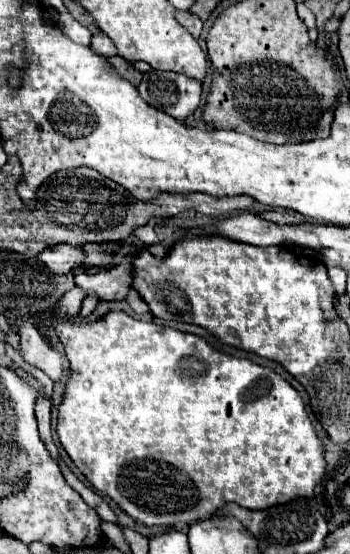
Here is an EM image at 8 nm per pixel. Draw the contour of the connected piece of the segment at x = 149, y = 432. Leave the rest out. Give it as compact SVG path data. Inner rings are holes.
M111 309L105 317L93 323L71 323L61 321L55 325L55 333L65 347L71 375L67 379L63 401L59 405L57 415L57 437L77 465L77 469L85 475L85 479L103 495L109 495L129 517L137 519L143 525L161 525L161 527L179 527L189 525L191 521L201 521L211 517L217 509L227 503L237 503L247 509L267 509L273 505L289 503L297 497L313 497L315 485L325 475L325 455L319 437L313 431L313 425L307 417L305 405L299 393L275 371L261 367L249 359L237 359L227 353L215 351L201 337L191 333L181 333L171 327L145 323L133 319L125 311Z

